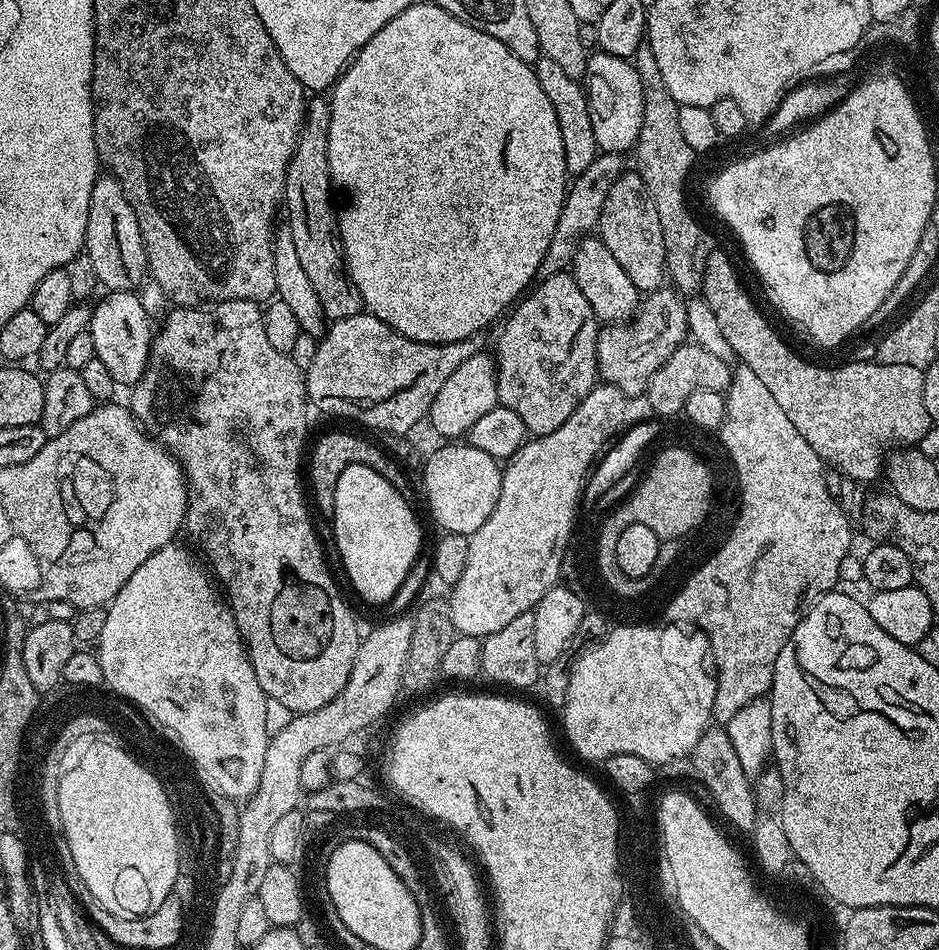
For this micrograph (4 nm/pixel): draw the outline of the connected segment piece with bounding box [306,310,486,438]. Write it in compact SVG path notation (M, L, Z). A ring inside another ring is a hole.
M364 310L350 318L333 320L327 325L324 335L319 337L314 358L306 369L309 401L332 416L345 416L346 419L357 420L376 432L393 432L398 438L403 437L414 422L427 417L446 378L450 378L450 374L454 374L454 370L458 370L458 366L462 366L466 358L474 358L474 354L485 351L485 338L485 333L479 332L458 342L418 342L398 334L393 328L386 326L386 322Z

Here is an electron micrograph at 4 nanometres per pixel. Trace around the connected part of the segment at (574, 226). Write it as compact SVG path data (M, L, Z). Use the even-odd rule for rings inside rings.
M600 152L596 160L590 162L590 166L586 166L586 170L569 183L568 192L564 196L562 214L558 218L558 226L554 230L554 238L550 242L550 247L546 249L540 268L536 271L537 281L571 269L572 259L578 246L584 239L591 237L597 231L600 215L606 206L606 198L616 179L624 175L626 171L624 160L625 157L621 153Z

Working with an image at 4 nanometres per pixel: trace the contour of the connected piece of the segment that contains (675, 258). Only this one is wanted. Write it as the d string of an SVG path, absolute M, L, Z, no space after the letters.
M647 42L641 44L640 49L636 52L634 63L638 70L638 78L642 78L642 102L644 103L644 109L642 110L642 130L638 134L638 142L634 149L634 157L636 156L636 164L634 164L634 168L635 171L639 172L642 182L646 182L646 190L650 190L650 198L654 198L654 210L658 210L658 222L662 222L662 238L666 242L667 279L674 285L675 291L681 294L689 294L688 292L699 293L704 287L704 267L706 266L706 258L714 251L714 244L712 244L711 238L708 237L707 230L704 229L690 213L688 213L688 200L684 197L684 183L688 180L688 171L692 168L694 153L690 150L690 145L682 139L682 130L678 127L678 110L680 109L680 105L676 103L676 99L672 97L670 90L666 90L666 81L662 79L662 73L658 67L658 61L654 58L654 50L650 50L650 46Z

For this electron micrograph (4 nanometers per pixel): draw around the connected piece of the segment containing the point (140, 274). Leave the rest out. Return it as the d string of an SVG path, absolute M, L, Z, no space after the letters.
M111 174L97 175L94 182L83 251L90 258L99 283L108 292L136 292L149 275L142 230L138 230L138 214L134 214L134 206L130 206L122 186Z

